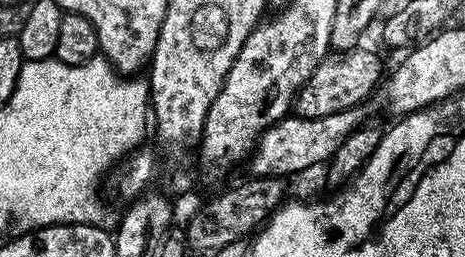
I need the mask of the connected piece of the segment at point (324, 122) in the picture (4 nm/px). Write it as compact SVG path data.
M366 104L354 106L344 112L332 112L332 116L323 118L281 118L275 126L269 126L258 139L258 144L248 159L249 173L255 178L285 179L286 174L302 174L313 166L321 167L329 163L336 148L340 148L340 144L344 144L351 132L359 130L371 117L368 107Z

